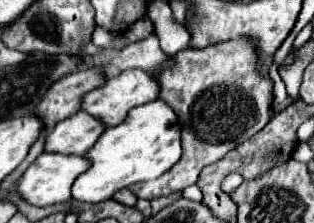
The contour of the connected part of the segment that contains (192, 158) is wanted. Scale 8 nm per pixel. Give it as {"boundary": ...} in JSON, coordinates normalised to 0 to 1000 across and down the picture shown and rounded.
{"boundary":[[[755,170],[640,224],[596,215],[567,233],[551,269],[545,300],[506,309],[487,341],[506,377],[506,448],[522,448],[583,547],[583,700],[500,807],[411,834],[436,888],[462,897],[538,879],[621,825],[653,744],[704,717],[755,655],[761,628],[787,628],[818,601],[863,529],[857,466],[869,448],[869,368],[850,350],[863,260],[831,269],[799,179]]]}

